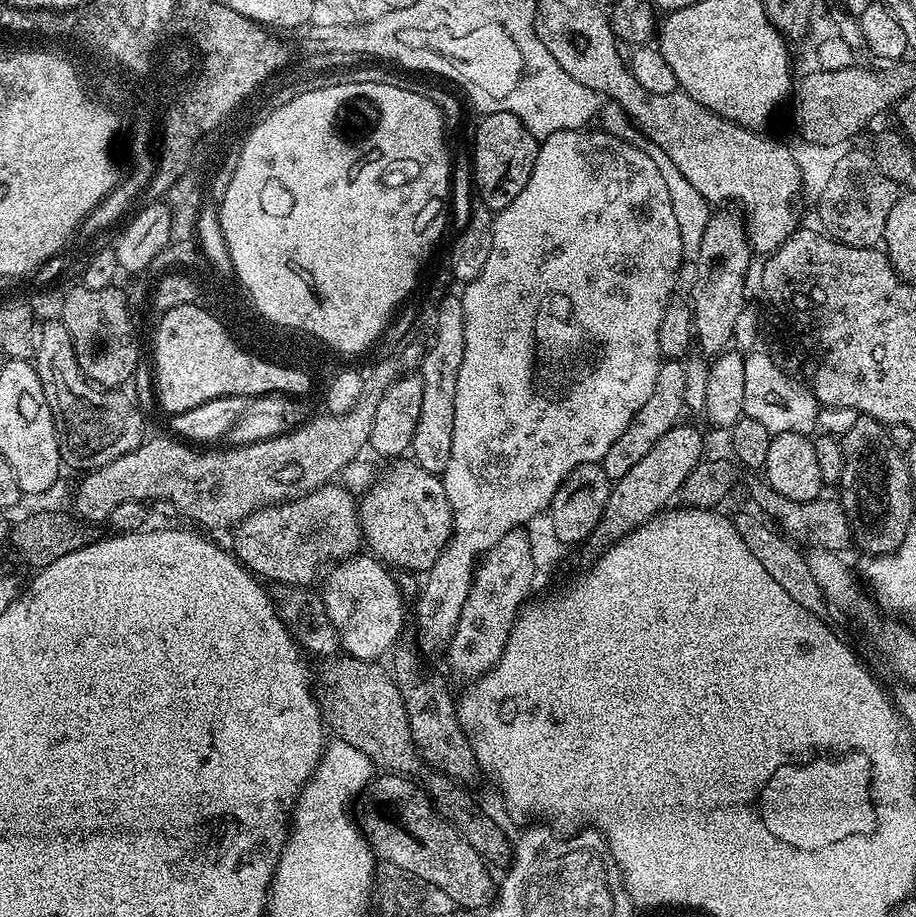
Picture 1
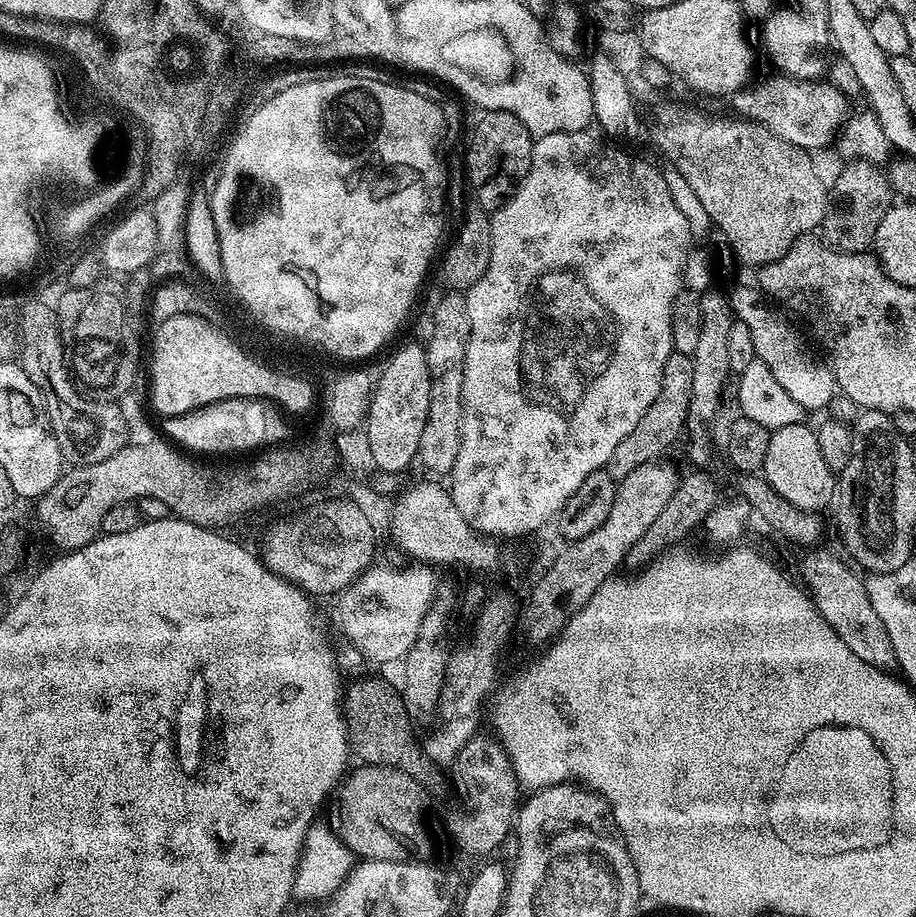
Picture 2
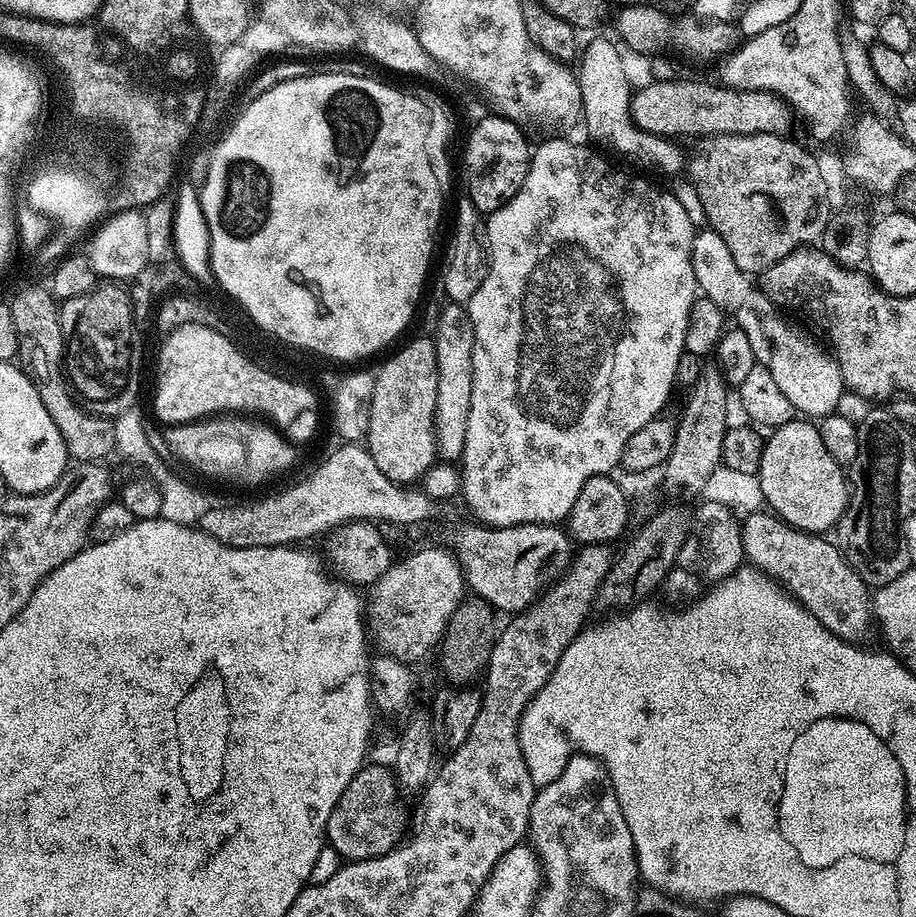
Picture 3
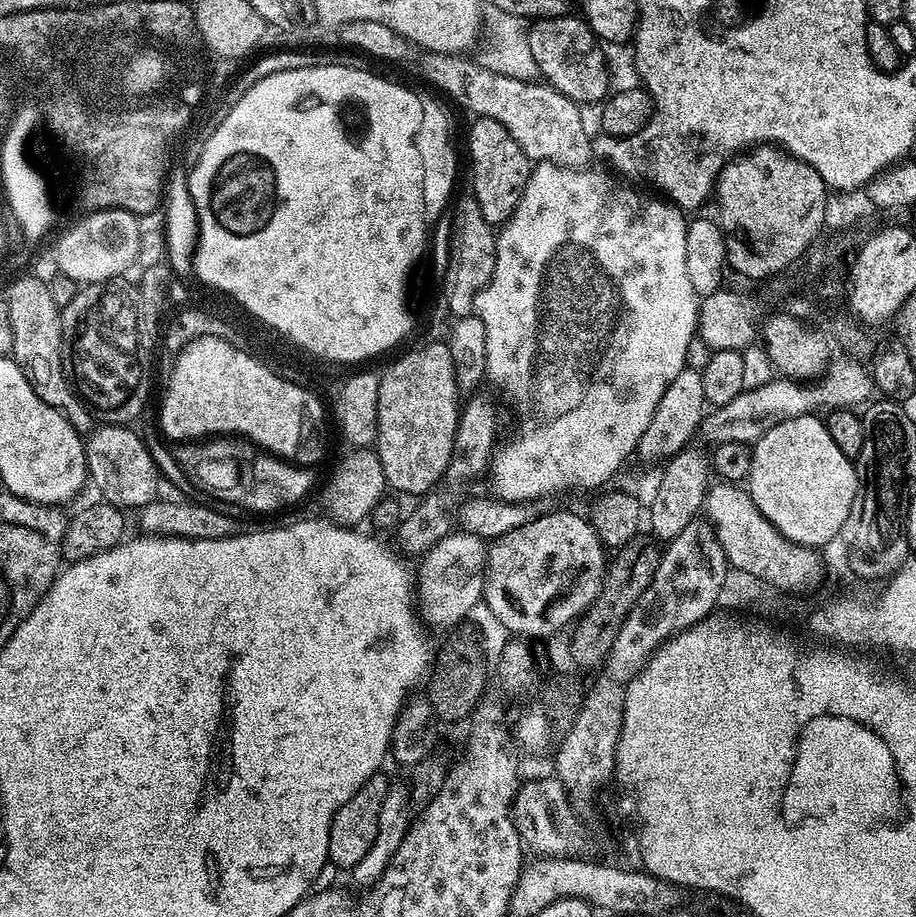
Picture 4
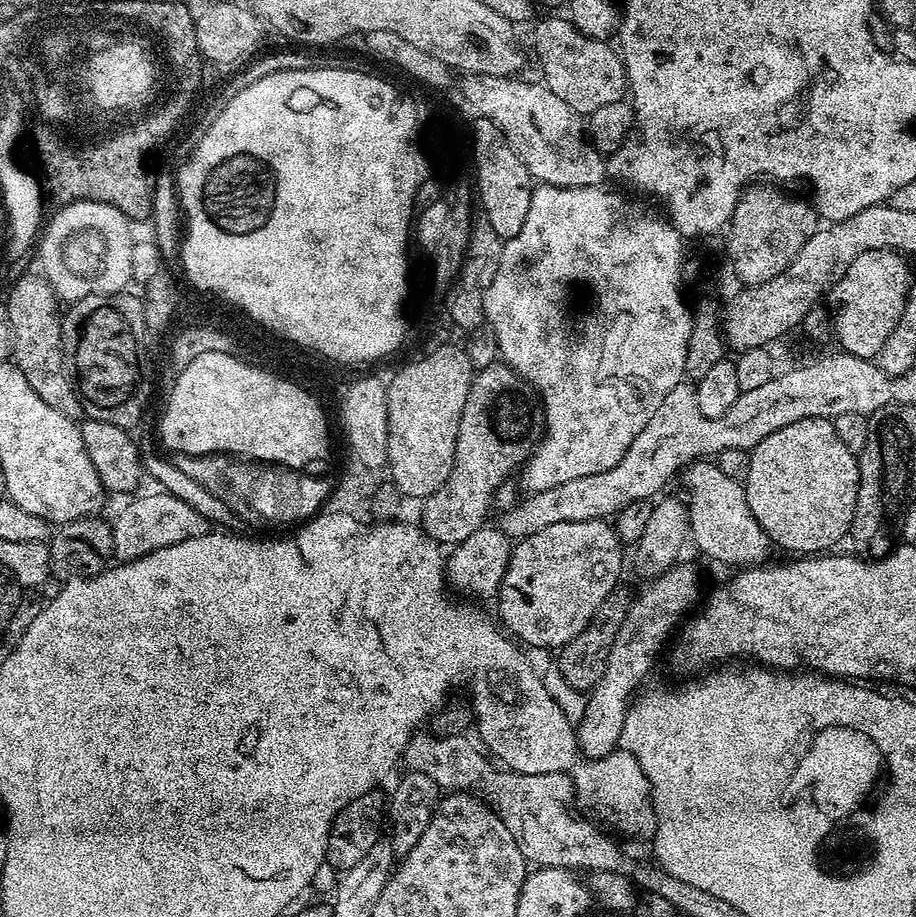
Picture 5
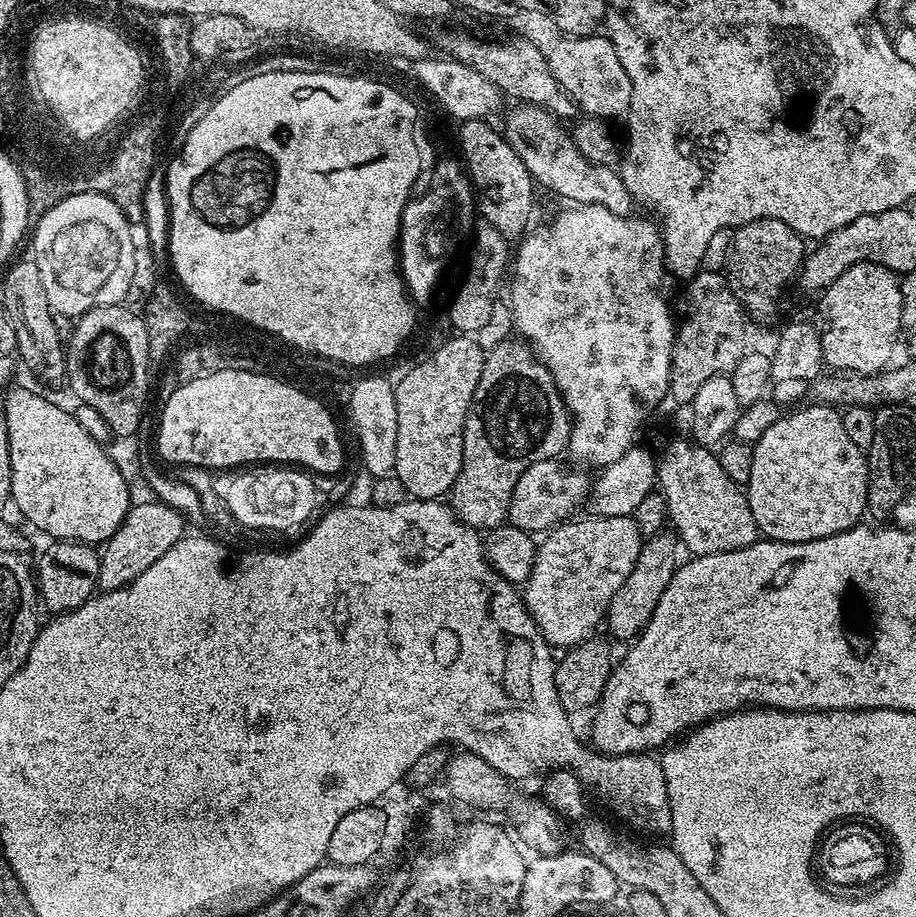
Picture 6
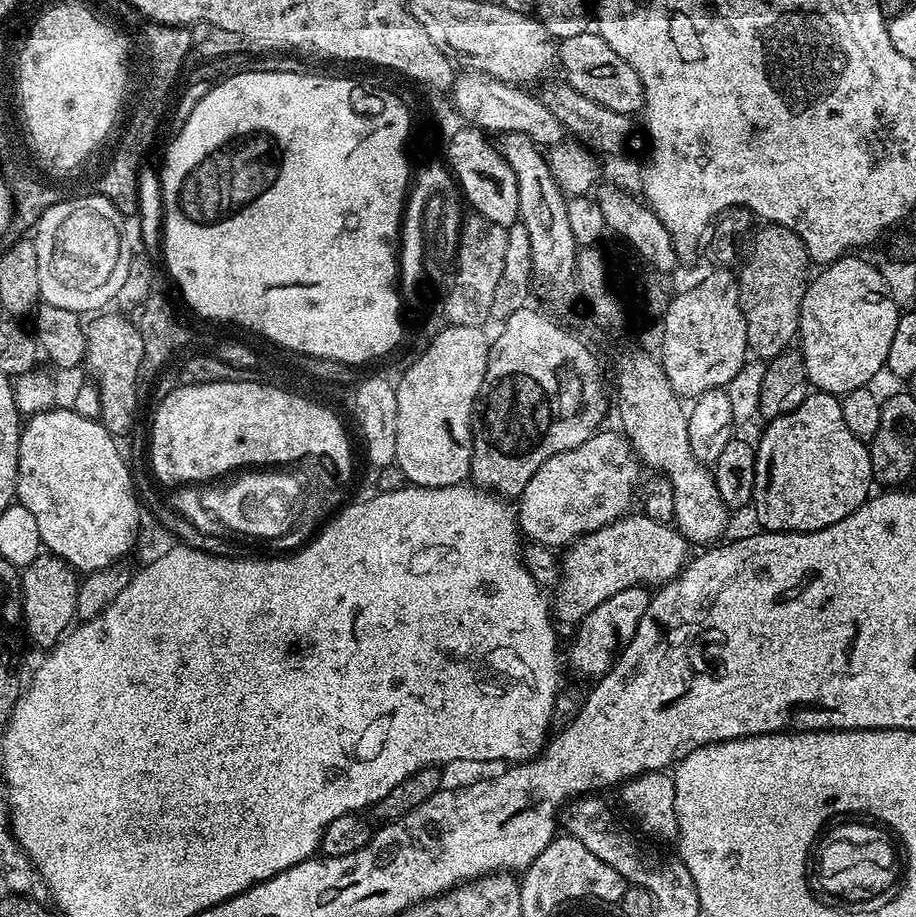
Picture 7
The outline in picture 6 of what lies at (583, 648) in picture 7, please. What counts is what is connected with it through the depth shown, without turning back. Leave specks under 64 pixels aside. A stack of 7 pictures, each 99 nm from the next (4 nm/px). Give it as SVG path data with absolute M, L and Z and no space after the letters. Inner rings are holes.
M672 534L664 535L649 535L641 543L638 562L634 562L634 570L630 570L630 578L626 578L626 582L622 582L622 586L618 586L618 594L614 594L608 607L606 628L608 624L609 630L618 639L625 640L625 642L639 636L645 624L650 622L650 618L654 614L654 606L658 606L658 598L662 598L670 578L678 567L678 559L676 560L677 537Z

